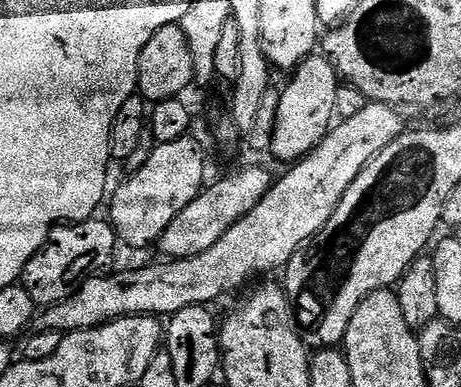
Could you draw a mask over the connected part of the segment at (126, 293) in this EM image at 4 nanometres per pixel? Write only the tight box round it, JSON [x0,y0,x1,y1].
[34,103,404,334]

